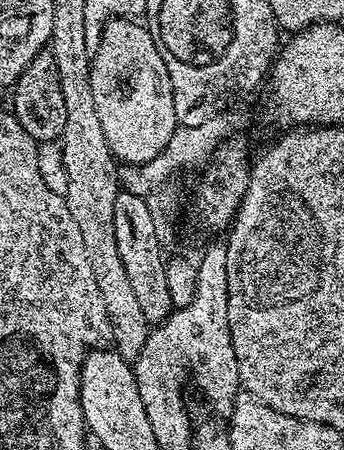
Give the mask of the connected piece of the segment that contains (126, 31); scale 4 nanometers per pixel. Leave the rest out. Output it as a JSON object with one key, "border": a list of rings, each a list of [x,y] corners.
{"border":[[[111,18],[105,21],[101,30],[101,42],[96,53],[91,55],[90,85],[94,92],[95,109],[98,110],[98,119],[102,124],[102,131],[105,135],[106,142],[109,144],[109,150],[115,159],[121,165],[142,164],[150,162],[164,147],[167,146],[170,136],[174,134],[178,127],[176,123],[176,115],[174,114],[174,94],[170,86],[170,74],[166,70],[166,62],[162,62],[162,54],[158,54],[158,46],[154,42],[154,38],[148,33],[147,27],[143,23],[137,22],[132,18]]]}

